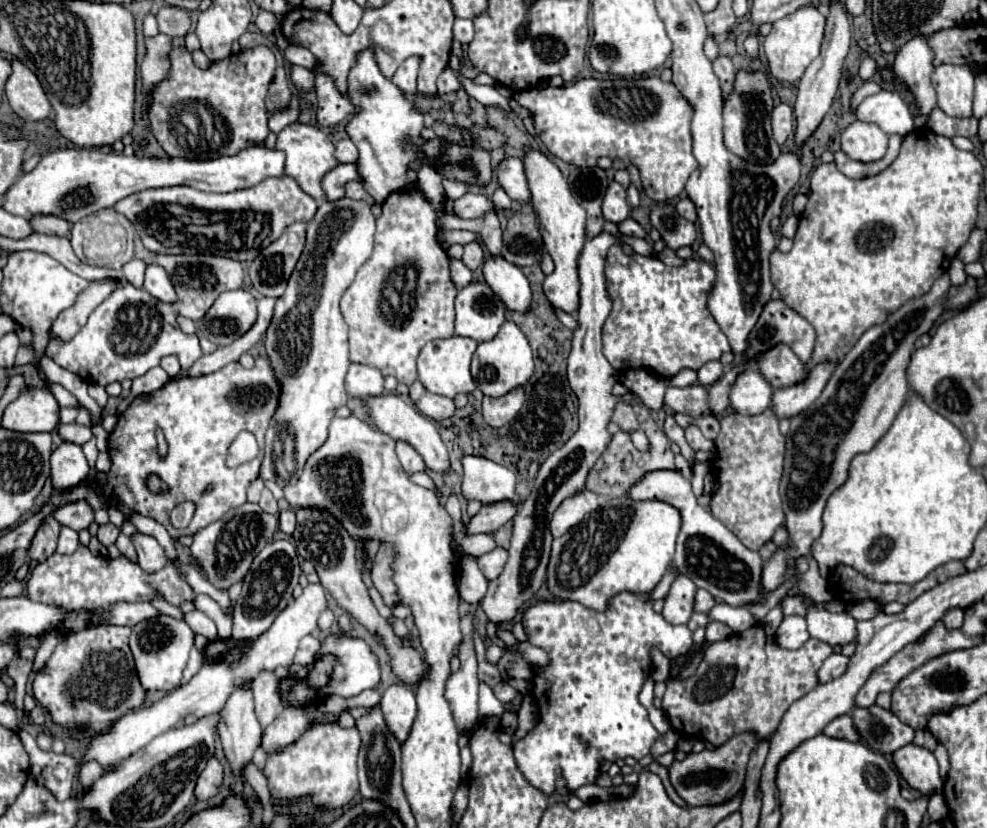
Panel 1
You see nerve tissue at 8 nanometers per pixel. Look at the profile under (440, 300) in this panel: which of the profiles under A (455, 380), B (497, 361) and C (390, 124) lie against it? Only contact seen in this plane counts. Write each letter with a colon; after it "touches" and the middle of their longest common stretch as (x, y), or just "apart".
A: touches (423, 346)
B: apart
C: touches (388, 195)

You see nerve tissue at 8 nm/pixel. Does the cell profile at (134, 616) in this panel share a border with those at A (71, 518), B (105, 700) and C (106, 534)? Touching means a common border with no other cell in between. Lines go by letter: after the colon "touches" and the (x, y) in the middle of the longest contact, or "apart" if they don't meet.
A: apart
B: touches (119, 625)
C: apart

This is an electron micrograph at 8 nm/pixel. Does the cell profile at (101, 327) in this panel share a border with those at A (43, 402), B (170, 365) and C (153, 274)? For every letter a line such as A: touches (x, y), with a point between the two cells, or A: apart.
A: apart
B: touches (172, 354)
C: touches (157, 299)

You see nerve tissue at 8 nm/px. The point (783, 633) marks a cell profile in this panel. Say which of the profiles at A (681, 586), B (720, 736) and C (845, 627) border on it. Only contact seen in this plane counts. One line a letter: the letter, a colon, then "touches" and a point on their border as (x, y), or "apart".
A: apart
B: touches (788, 648)
C: touches (807, 626)

